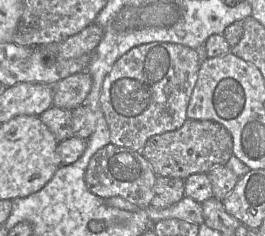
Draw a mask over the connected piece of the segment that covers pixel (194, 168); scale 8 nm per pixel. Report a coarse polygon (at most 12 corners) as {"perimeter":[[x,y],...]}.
{"perimeter":[[189,119],[141,150],[157,176],[186,179],[225,166],[230,132]]}

